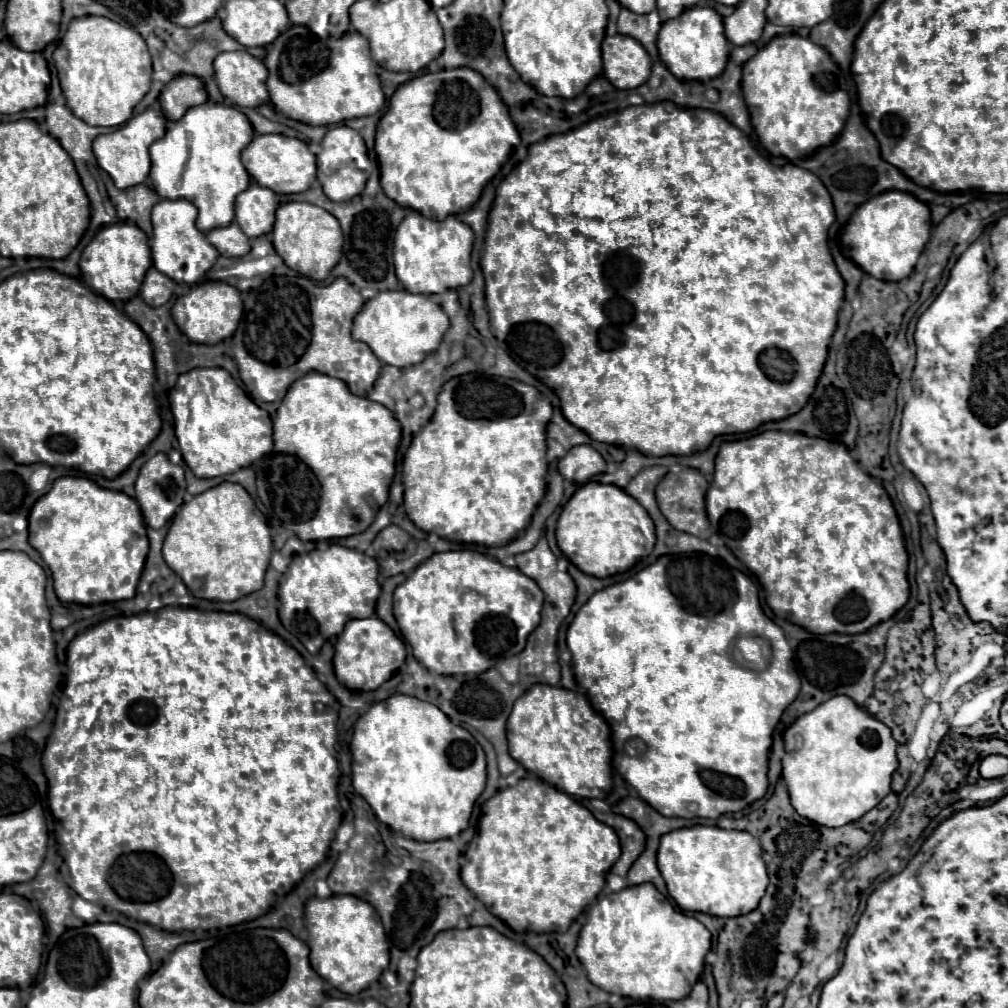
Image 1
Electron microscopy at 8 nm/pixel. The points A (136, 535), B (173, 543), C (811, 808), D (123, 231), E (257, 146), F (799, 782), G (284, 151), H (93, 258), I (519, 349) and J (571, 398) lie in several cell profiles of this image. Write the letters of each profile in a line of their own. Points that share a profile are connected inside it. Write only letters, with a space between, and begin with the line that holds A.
A
B
C F
D H
E G
I J

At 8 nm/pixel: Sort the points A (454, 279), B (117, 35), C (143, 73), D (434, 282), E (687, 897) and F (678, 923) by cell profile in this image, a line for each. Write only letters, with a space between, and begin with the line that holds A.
A D
B C
E
F

